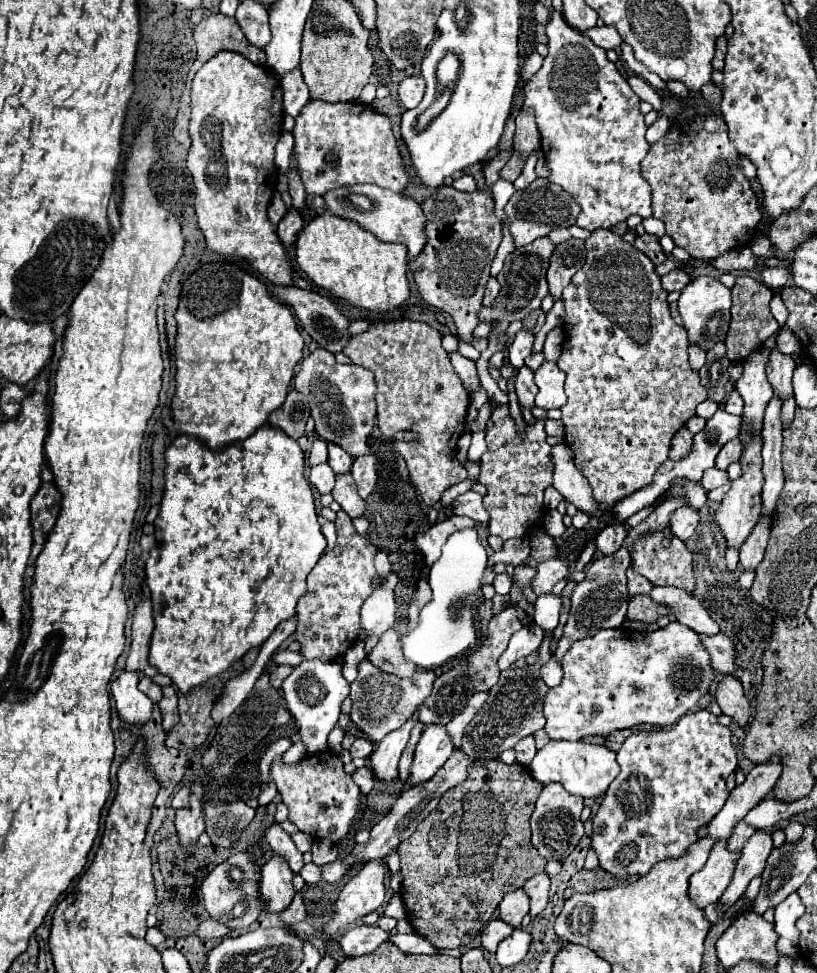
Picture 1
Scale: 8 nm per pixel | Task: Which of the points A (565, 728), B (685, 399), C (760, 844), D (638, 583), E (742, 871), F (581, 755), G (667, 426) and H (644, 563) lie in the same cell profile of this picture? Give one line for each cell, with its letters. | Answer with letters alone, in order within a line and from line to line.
A
B G
C E
D
F
H

